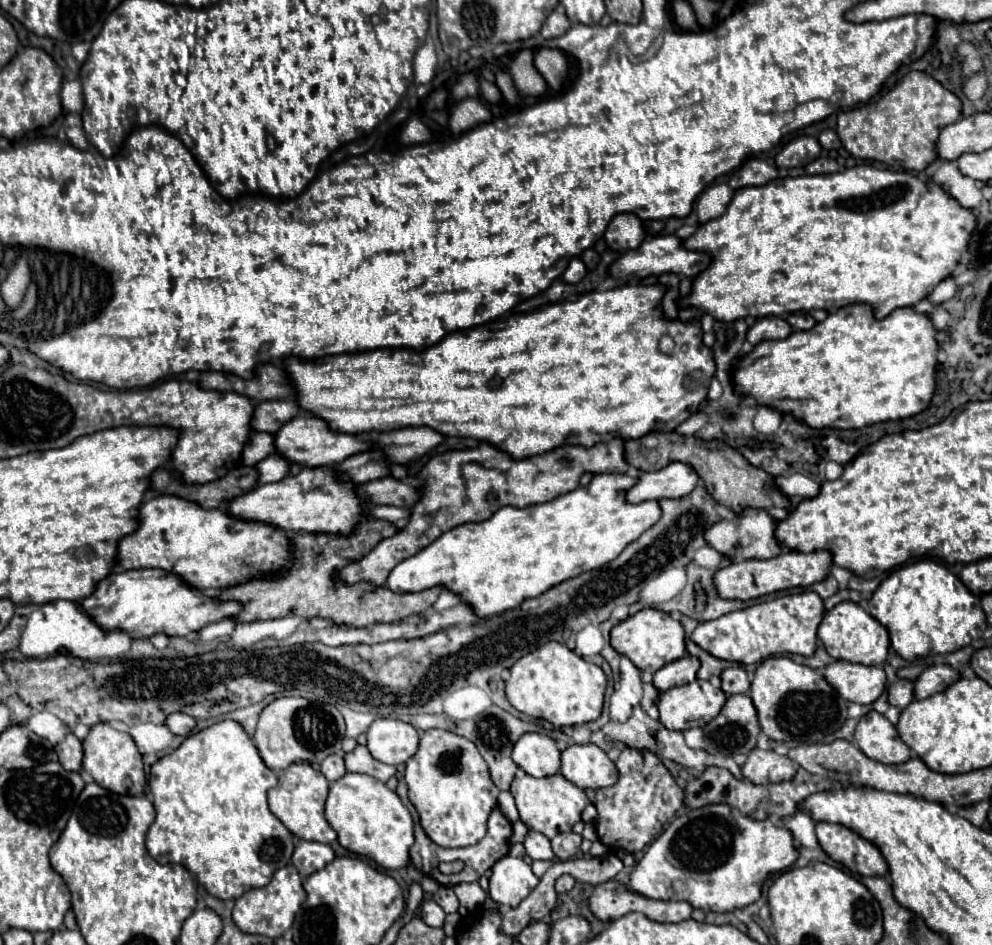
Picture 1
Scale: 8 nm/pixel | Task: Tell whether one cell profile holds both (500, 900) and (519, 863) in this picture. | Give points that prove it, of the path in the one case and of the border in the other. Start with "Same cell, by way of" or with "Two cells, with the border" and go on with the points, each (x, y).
Same cell, by way of (512, 882)

